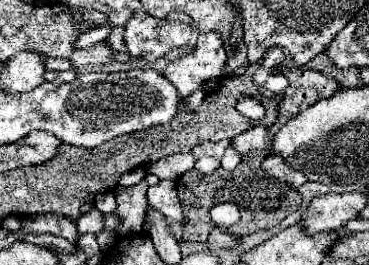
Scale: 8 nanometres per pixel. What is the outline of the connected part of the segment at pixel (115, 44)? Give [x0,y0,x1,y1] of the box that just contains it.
[105,26,127,53]

